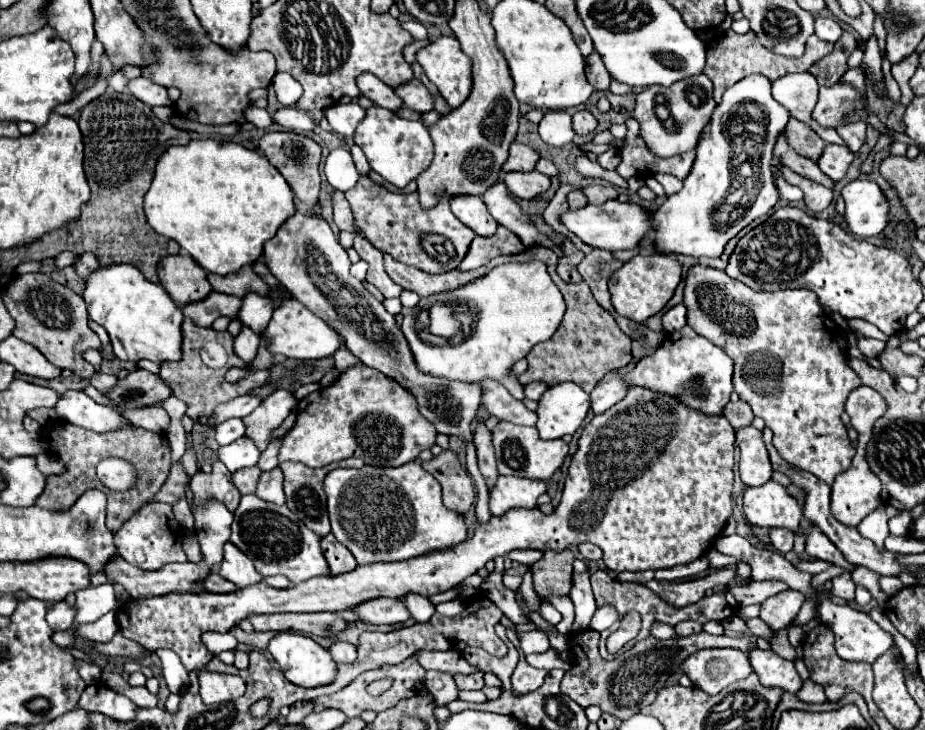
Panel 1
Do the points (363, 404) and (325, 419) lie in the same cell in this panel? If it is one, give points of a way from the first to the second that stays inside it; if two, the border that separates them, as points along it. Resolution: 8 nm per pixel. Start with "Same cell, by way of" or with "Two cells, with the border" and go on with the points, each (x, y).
Same cell, by way of (346, 419)

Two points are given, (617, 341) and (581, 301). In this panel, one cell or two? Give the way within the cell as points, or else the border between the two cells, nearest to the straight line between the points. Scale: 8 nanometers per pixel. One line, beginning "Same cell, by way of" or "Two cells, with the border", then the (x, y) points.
Same cell, by way of (614, 341)

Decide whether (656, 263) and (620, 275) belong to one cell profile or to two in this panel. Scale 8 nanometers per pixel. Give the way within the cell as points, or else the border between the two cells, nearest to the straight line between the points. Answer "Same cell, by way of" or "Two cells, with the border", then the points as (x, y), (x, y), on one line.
Same cell, by way of (624, 273)

